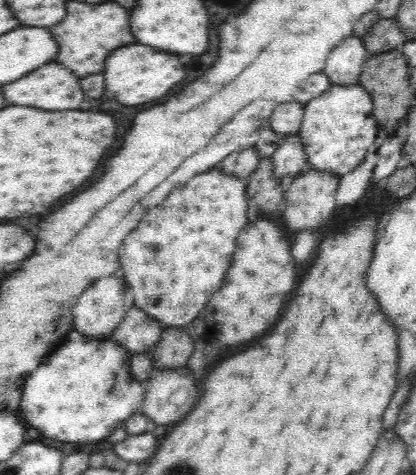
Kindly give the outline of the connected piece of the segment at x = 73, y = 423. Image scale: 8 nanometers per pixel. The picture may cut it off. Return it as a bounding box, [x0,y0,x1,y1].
[19,329,146,444]

